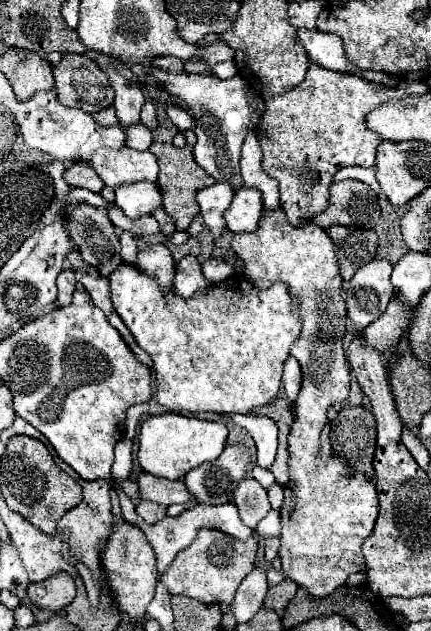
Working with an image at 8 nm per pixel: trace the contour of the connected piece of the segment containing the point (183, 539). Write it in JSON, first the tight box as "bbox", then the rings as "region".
{"bbox":[117,491,253,575],"region":[[[119,491],[117,495],[119,495],[119,501],[121,501],[123,519],[125,519],[127,523],[139,527],[139,529],[145,533],[149,545],[153,547],[155,557],[157,557],[157,573],[159,573],[159,575],[163,575],[163,573],[169,569],[169,563],[173,563],[173,559],[175,559],[175,555],[177,555],[179,551],[187,549],[187,547],[193,543],[193,539],[195,539],[195,535],[197,535],[197,531],[199,531],[201,527],[219,529],[219,531],[223,531],[223,533],[227,533],[227,535],[231,535],[231,537],[235,537],[235,539],[249,539],[249,537],[253,535],[253,531],[243,525],[241,517],[239,517],[239,509],[237,509],[237,505],[233,505],[233,503],[215,505],[215,507],[211,507],[211,505],[195,505],[193,509],[187,509],[185,513],[181,513],[181,515],[177,515],[177,517],[165,517],[165,519],[161,519],[161,521],[155,523],[155,525],[147,525],[147,523],[141,521],[141,517],[135,513],[135,505],[131,503],[131,499],[129,499],[123,491]]]}

